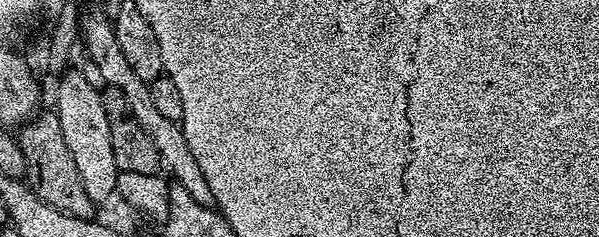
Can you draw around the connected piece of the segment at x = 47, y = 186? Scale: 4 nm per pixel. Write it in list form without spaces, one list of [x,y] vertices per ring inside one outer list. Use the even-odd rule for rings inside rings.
[[[55,110],[37,114],[31,121],[19,128],[20,148],[28,162],[26,182],[46,205],[58,209],[75,219],[97,218],[97,204],[92,202],[90,193],[82,189],[82,176],[78,174],[78,165],[74,165],[74,156],[66,149],[66,137],[62,137],[62,125],[58,121]]]

